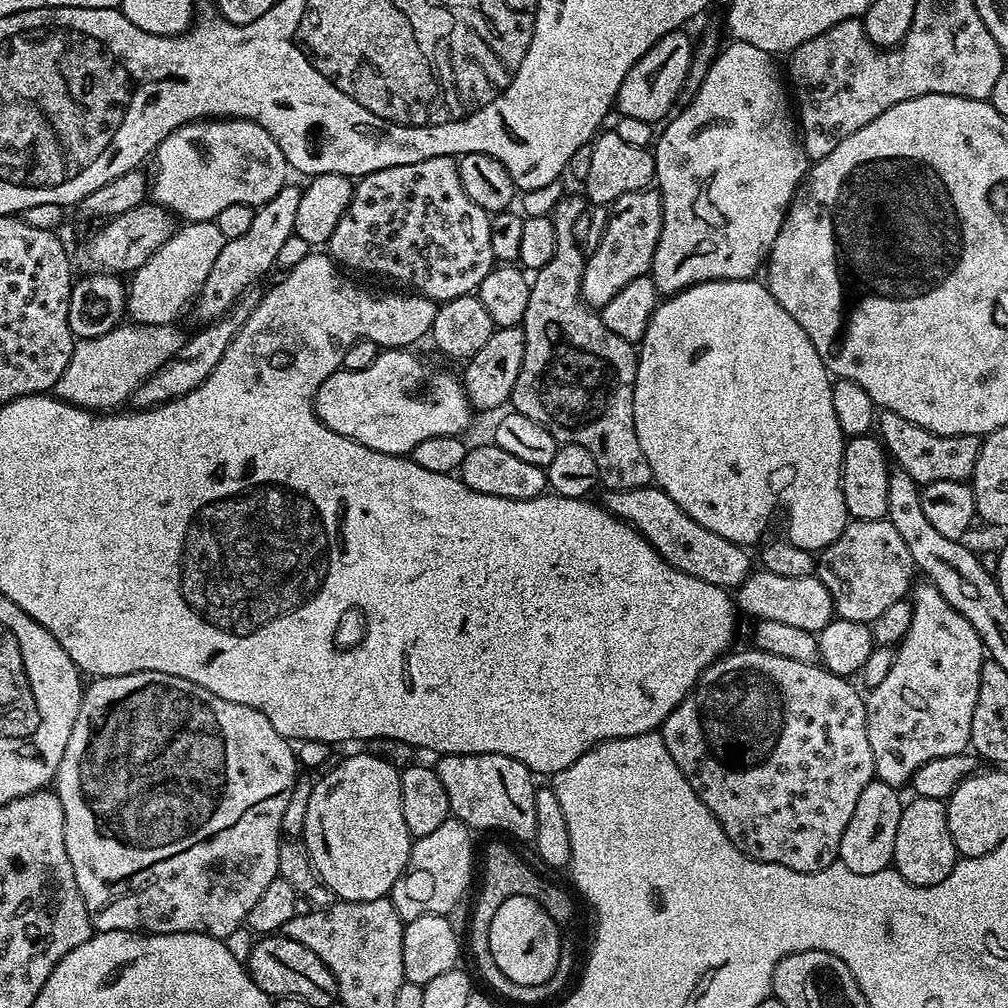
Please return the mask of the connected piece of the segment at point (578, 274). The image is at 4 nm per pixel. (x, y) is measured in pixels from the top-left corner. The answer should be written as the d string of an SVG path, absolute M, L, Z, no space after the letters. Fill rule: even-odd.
M561 195L551 212L554 226L554 258L546 266L535 269L531 281L530 302L526 302L523 329L526 350L522 358L522 370L518 370L518 382L514 382L511 407L526 418L534 418L538 426L546 426L560 444L577 444L582 450L590 450L598 466L600 484L609 492L647 488L653 483L650 462L638 446L638 430L634 430L634 386L636 385L637 349L626 338L618 338L600 321L600 314L580 295L580 283L584 273L585 249L576 245L576 223L584 216L583 195Z

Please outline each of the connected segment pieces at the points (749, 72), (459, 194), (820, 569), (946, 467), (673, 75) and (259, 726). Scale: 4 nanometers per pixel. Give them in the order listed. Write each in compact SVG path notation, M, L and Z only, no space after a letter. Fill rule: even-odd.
M741 40L728 42L728 45L721 52L719 49L713 55L712 65L708 67L706 78L699 88L691 93L692 101L684 109L681 107L663 125L665 128L661 136L659 133L655 137L656 175L654 184L662 198L662 234L658 238L658 246L654 250L654 262L652 263L650 275L657 293L671 294L682 292L690 286L701 284L702 282L710 282L711 280L753 279L757 275L756 271L759 268L761 271L762 265L767 261L770 253L772 253L774 238L778 238L778 230L782 230L784 215L788 212L788 207L792 205L792 195L799 188L800 181L807 176L810 167L810 161L806 153L804 153L804 145L801 137L798 135L798 124L794 119L794 108L790 103L790 92L786 87L786 80L782 75L781 65L779 68L772 60L775 60L773 53L766 50L758 50L758 46L750 46L750 42L742 42Z
M435 156L406 166L390 166L359 177L352 190L350 206L346 206L346 214L338 218L338 226L334 226L334 234L330 234L326 252L345 269L353 268L348 269L353 273L385 276L401 284L396 285L401 289L437 302L473 295L482 278L486 278L494 267L490 213L482 210L482 206L474 206L470 194L466 194L462 186L457 161L451 156Z
M849 519L848 525L842 530L840 537L833 542L828 549L819 553L815 575L819 576L822 583L827 586L832 595L832 603L834 605L834 612L841 620L849 620L850 622L862 622L866 625L871 625L872 621L878 618L878 614L884 613L888 607L894 606L894 602L905 599L909 595L910 589L913 587L914 579L912 580L912 572L914 576L914 565L910 558L910 550L906 550L906 542L902 542L902 538L898 535L898 530L894 530L894 526L887 520L854 520Z
M881 411L878 416L878 439L895 467L906 470L906 474L910 474L910 478L921 486L947 480L967 481L974 470L981 441L978 436L939 436L930 430L922 430L922 426L914 426L914 422L906 422L906 418L898 414L886 411Z
M677 30L658 38L658 42L654 42L654 46L650 46L650 50L646 50L634 66L630 66L630 74L626 74L626 78L622 78L622 86L618 86L614 105L620 116L639 118L642 122L655 125L656 120L663 121L677 107L676 99L680 91L685 91L694 55L694 44L692 48L692 40L686 33Z
M135 672L121 676L98 676L91 681L92 685L84 688L84 697L78 710L78 718L74 722L74 730L70 730L70 742L66 742L66 754L62 754L62 762L56 771L54 791L62 802L64 811L64 829L66 830L66 854L70 854L70 866L74 866L74 878L78 882L78 890L82 894L88 917L92 919L92 927L96 932L122 930L123 932L157 932L158 934L174 934L175 932L197 932L207 936L229 938L247 921L250 910L254 910L254 902L262 898L266 886L279 877L278 854L282 843L282 813L290 802L290 794L294 790L294 782L298 775L296 753L293 745L274 726L270 726L270 718L250 706L242 706L242 702L226 702L226 698L218 698L218 694L210 694L206 686L198 686L198 682L186 682L186 678L174 678L174 674L161 672Z

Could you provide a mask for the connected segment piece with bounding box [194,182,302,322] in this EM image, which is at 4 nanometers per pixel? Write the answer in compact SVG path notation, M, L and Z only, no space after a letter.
M298 183L285 184L270 202L259 205L254 214L254 226L241 234L239 238L225 240L222 246L222 254L218 254L218 262L214 262L206 282L202 286L199 296L194 301L196 316L200 322L213 322L227 314L232 305L253 287L252 284L259 276L267 274L271 268L277 267L279 251L285 245L286 240L296 231L296 219L298 218L298 202L302 202L302 188Z

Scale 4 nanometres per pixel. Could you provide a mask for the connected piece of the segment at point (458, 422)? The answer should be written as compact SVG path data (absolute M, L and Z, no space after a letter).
M389 348L382 350L378 354L378 358L374 358L374 362L370 366L366 366L366 370L341 370L330 374L330 378L326 378L322 382L322 386L318 386L316 391L316 416L330 430L334 430L334 434L342 434L346 438L350 438L354 442L358 442L362 446L366 446L370 450L378 450L382 454L390 454L391 456L408 456L414 450L414 446L418 446L418 442L426 442L426 438L434 438L435 436L460 436L468 428L468 423L472 420L474 409L468 403L468 396L464 393L463 383L459 379L456 380L448 372L443 372L440 368L435 368L432 364L427 364L420 356L415 356L415 351L407 348Z

